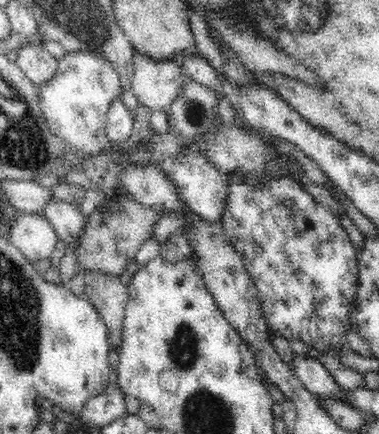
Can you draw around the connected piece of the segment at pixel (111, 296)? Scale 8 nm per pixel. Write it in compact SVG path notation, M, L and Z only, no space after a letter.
M88 271L85 275L84 296L104 320L111 348L119 348L124 327L124 310L128 301L128 286L119 277L105 273Z

